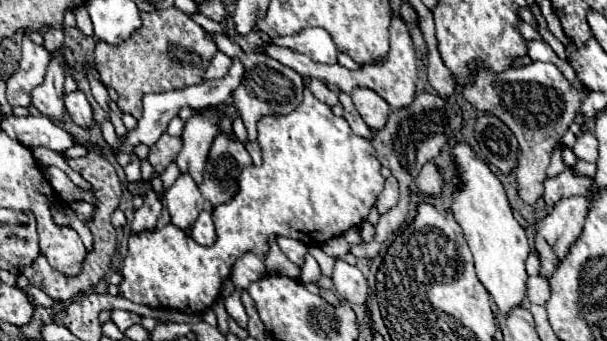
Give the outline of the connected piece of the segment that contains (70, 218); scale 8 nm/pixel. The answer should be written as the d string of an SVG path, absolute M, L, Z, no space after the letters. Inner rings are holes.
M60 201L60 203L52 205L52 219L58 227L72 227L80 235L80 239L84 241L86 249L92 249L92 233L88 231L88 227L76 217L76 213L66 203Z

